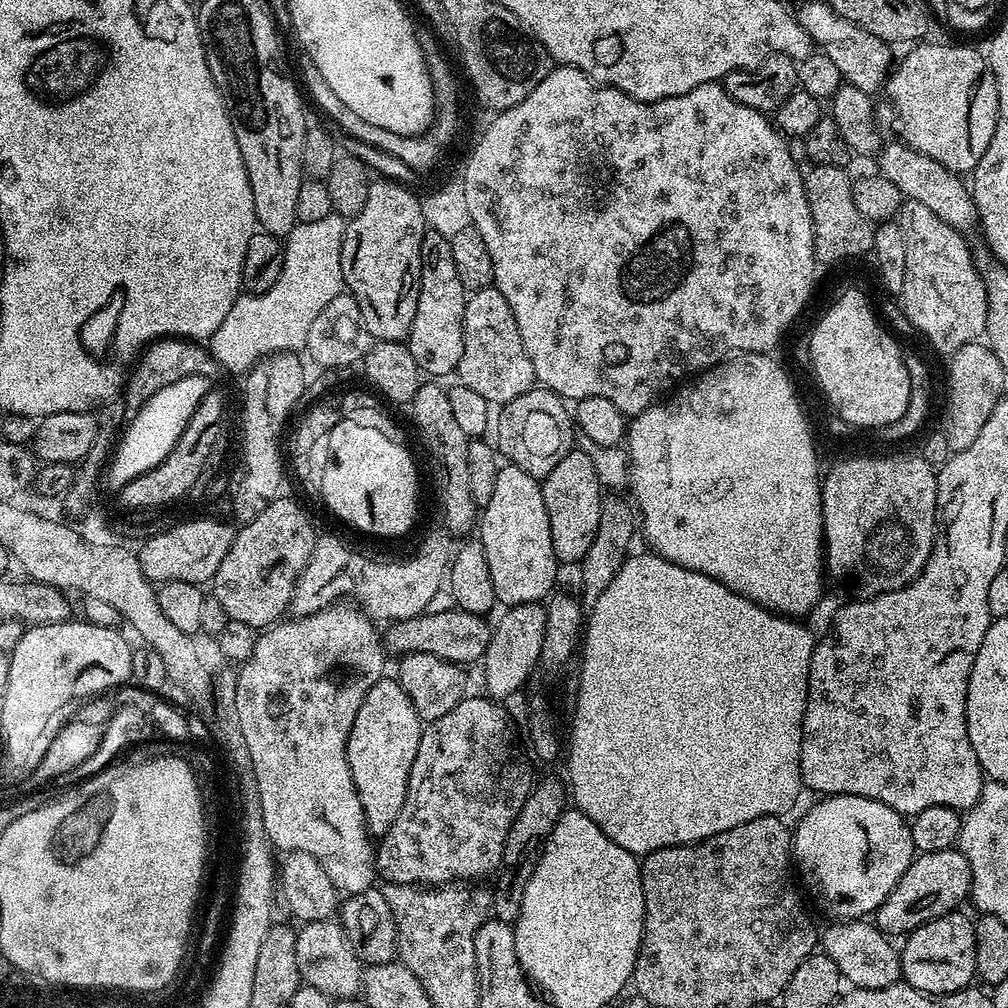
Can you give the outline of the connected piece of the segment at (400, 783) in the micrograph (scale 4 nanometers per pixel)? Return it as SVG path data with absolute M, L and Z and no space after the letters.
M381 678L370 686L346 746L346 758L350 762L350 774L362 802L364 822L369 833L379 838L398 818L406 802L406 790L410 782L410 770L418 754L418 742L422 731L420 715L414 710L414 702L402 690L400 681L395 678Z

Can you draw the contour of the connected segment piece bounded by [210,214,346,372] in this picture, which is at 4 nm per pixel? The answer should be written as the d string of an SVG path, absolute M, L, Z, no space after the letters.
M335 214L319 222L297 223L283 241L284 265L278 282L265 292L241 294L234 306L230 306L230 314L226 314L222 326L214 330L210 351L221 369L230 372L244 368L268 348L282 348L286 352L304 348L314 318L345 291L342 274L345 223L345 217Z

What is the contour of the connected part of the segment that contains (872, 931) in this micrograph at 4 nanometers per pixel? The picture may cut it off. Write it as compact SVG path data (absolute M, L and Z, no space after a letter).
M860 918L832 922L820 934L821 949L838 966L841 977L851 987L862 989L882 989L901 981L899 949L892 944L875 923Z

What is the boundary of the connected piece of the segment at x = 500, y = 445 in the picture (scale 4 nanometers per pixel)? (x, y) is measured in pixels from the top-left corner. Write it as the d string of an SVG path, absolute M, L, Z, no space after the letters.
M534 386L526 394L511 400L499 409L500 417L495 417L495 447L509 465L526 470L526 474L543 478L562 462L566 453L573 451L572 427L574 416L569 405L556 393L543 386Z

